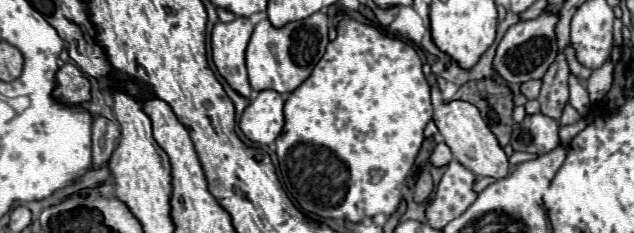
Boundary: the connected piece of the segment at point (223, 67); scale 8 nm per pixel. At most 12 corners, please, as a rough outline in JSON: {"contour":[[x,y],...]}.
{"contour":[[218,21],[212,61],[242,97],[252,93],[244,63],[254,25]]}

